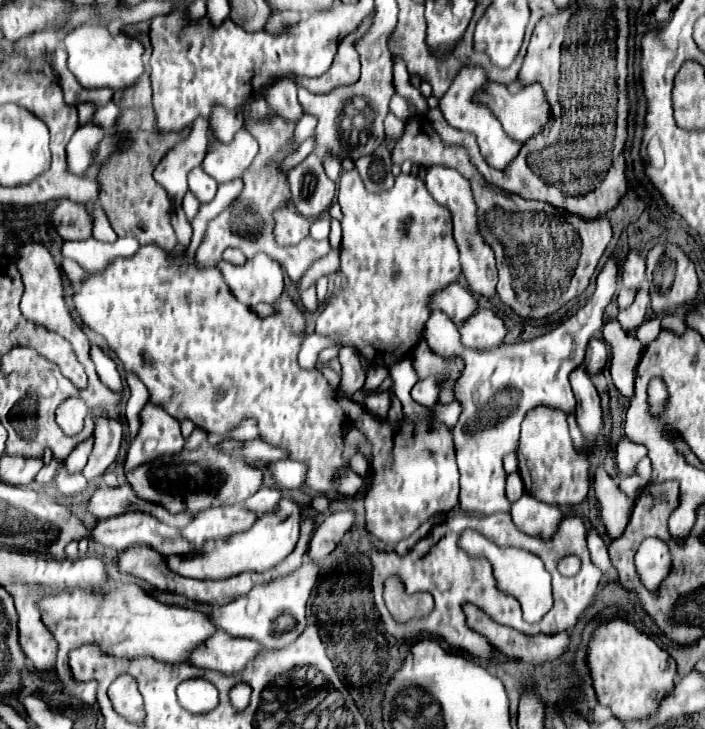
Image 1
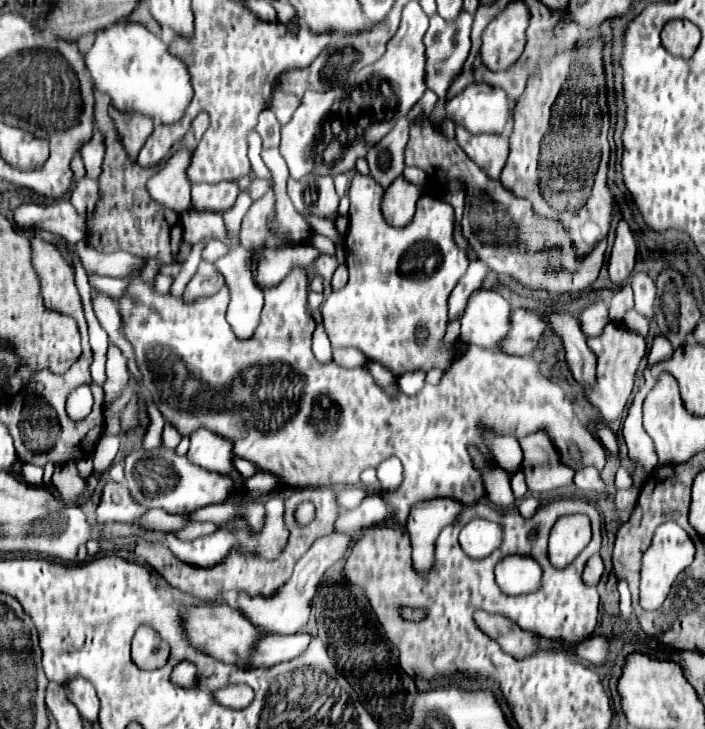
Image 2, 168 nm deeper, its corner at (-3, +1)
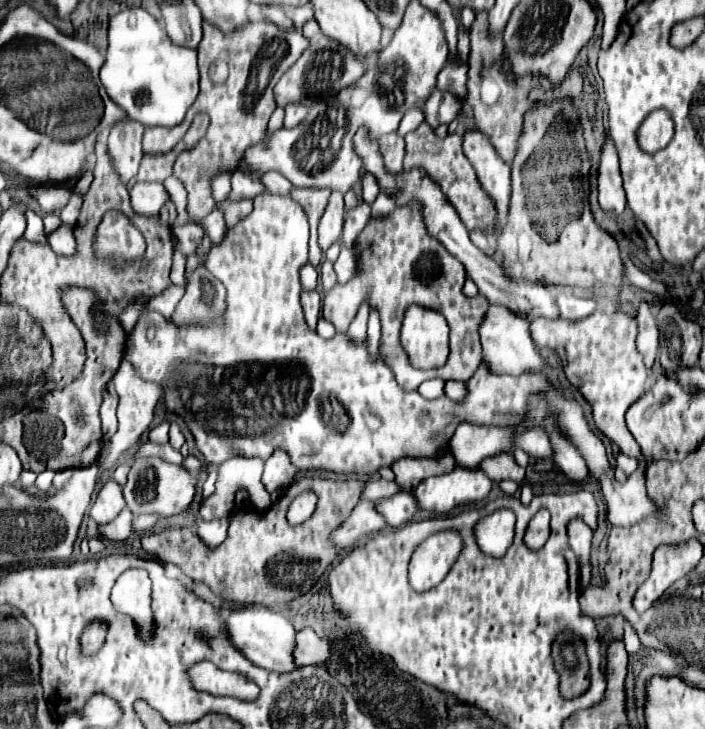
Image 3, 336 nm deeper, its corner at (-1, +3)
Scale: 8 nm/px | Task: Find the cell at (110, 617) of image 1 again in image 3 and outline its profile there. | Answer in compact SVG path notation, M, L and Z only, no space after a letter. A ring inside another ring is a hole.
M243 606L225 616L225 626L227 626L227 634L231 636L233 644L241 648L243 654L249 660L253 660L253 664L279 672L279 674L293 672L295 668L299 668L293 660L293 644L295 644L297 630L281 614L275 614L263 606Z

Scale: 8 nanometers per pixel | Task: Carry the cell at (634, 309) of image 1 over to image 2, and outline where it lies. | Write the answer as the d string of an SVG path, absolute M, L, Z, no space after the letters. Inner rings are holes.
M629 310L629 312L623 316L621 322L625 324L627 330L631 330L631 332L635 332L635 334L639 334L639 336L647 336L647 332L649 332L649 322L651 322L651 320L649 320L647 316L635 312L635 310Z

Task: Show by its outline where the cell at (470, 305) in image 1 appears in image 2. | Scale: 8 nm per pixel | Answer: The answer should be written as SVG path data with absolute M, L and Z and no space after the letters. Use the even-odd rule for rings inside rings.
M475 290L461 318L461 340L477 344L489 350L497 350L497 344L509 330L511 306L493 290Z

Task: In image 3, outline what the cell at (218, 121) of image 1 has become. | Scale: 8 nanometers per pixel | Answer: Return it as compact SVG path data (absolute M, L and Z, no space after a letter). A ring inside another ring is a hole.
M341 248L339 258L335 260L335 272L339 284L345 284L351 280L351 276L357 272L357 254L353 250Z

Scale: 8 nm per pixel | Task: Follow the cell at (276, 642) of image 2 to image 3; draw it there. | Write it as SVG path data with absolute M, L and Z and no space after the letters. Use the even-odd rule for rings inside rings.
M305 628L305 630L297 632L297 646L295 646L293 654L295 654L295 660L299 666L327 664L331 658L331 648L311 628Z

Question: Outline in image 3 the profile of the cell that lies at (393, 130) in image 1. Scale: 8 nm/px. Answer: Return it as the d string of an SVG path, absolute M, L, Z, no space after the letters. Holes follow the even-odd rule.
M385 134L379 138L381 154L385 158L385 168L393 174L403 170L403 156L405 156L405 140L397 134Z

